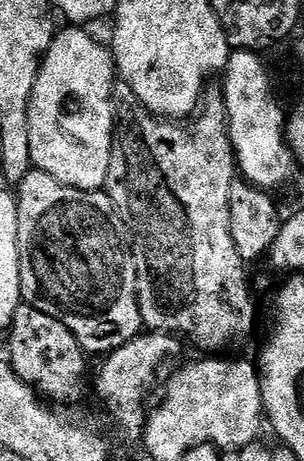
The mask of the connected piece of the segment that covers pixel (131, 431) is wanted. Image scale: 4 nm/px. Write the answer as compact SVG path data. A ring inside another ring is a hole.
M141 334L122 347L107 353L96 372L96 396L104 403L112 424L130 439L139 441L146 423L144 403L156 384L160 367L180 352L181 341L172 334Z

